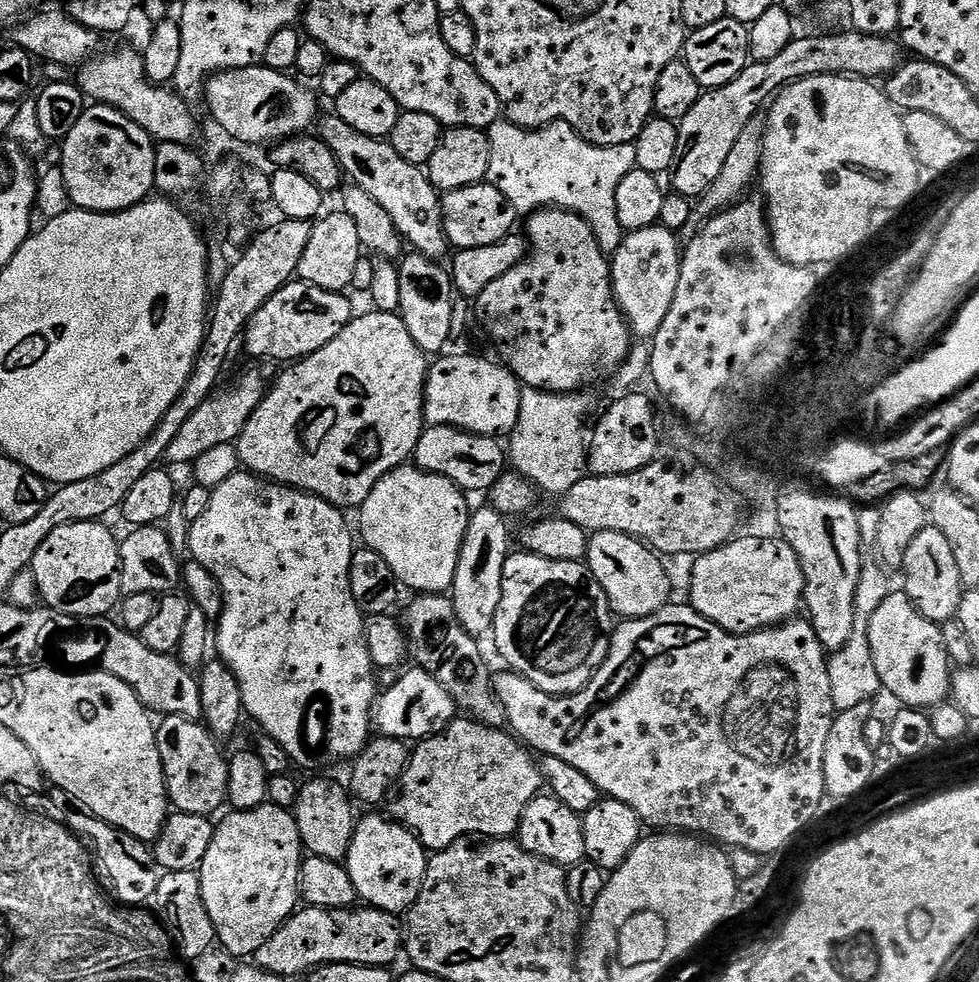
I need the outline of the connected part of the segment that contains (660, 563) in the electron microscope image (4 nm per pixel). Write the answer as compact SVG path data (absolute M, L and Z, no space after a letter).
M594 532L588 538L586 567L602 586L613 613L624 620L646 618L673 599L665 561L643 540L617 532Z

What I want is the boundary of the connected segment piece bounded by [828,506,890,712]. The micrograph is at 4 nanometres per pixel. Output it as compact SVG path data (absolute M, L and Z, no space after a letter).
M866 506L859 511L858 534L860 535L862 570L858 574L858 590L854 594L854 630L850 634L846 646L842 646L842 650L828 656L830 694L832 695L832 706L836 712L850 710L850 706L867 705L871 696L881 695L882 692L878 670L874 670L874 654L870 654L870 638L868 637L870 618L874 614L874 610L878 610L878 606L882 606L882 602L886 602L890 591L889 571L880 561L879 553L875 549L880 522L881 512L877 507Z

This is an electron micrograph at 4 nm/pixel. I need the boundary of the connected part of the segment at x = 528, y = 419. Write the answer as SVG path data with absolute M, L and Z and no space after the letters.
M525 387L520 393L518 422L512 427L506 444L506 456L517 476L523 476L533 489L549 492L555 498L563 497L586 475L588 454L586 451L586 428L584 419L588 416L588 400L584 394L574 392L543 392L537 388Z

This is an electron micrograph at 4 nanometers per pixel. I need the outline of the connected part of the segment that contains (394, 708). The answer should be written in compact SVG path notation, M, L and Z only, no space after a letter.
M412 666L409 672L404 670L399 673L394 686L383 689L377 695L376 707L372 710L372 727L381 737L419 742L445 732L457 716L454 698L450 698L442 682L435 680L424 668Z

